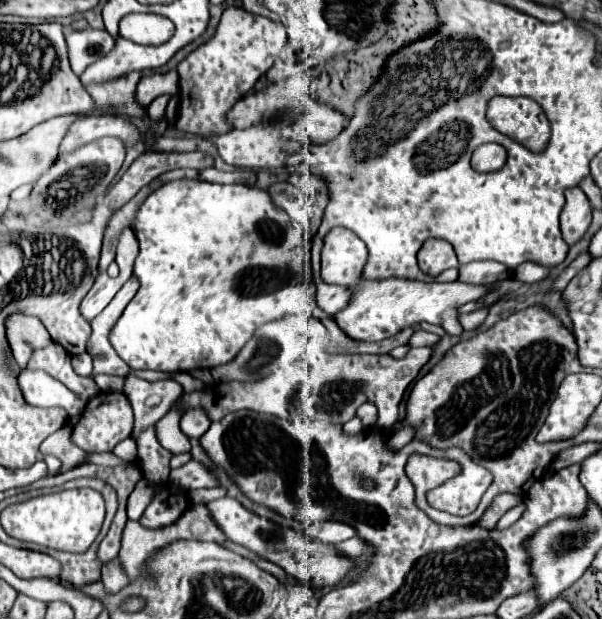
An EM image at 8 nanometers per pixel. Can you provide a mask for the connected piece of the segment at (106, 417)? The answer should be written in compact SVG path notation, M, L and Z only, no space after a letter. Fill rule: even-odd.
M105 391L99 393L99 397L95 401L89 401L85 405L85 411L81 413L79 423L73 427L73 435L71 441L91 453L105 453L105 451L113 451L115 445L123 439L127 439L131 435L134 421L133 409L129 399L121 393L121 391Z

